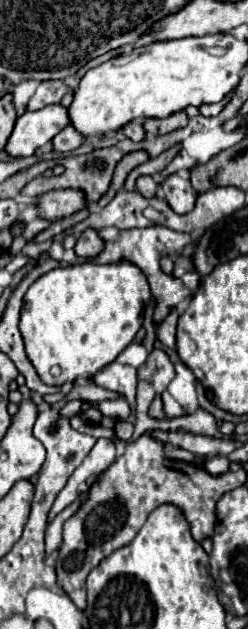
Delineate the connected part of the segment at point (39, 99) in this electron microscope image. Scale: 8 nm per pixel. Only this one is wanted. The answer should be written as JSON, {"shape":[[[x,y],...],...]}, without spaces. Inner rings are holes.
{"shape":[[[62,80],[40,82],[38,90],[34,92],[34,96],[28,102],[28,110],[40,110],[48,104],[58,104],[66,92],[68,92],[68,86]]]}

